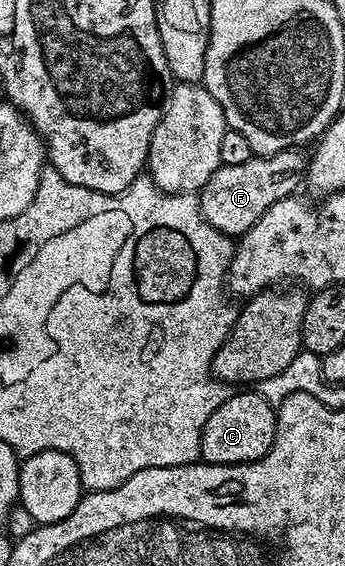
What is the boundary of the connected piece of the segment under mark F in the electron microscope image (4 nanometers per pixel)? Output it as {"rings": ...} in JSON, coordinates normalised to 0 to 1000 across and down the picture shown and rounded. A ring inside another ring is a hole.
{"rings":[[[843,265],[838,269],[803,269],[786,276],[728,276],[719,286],[696,286],[696,293],[661,293],[646,290],[603,314],[603,322],[588,329],[580,341],[580,359],[586,362],[586,382],[612,396],[629,410],[670,420],[699,420],[722,403],[742,399],[742,392],[768,378],[800,357],[823,350],[855,345],[878,323],[893,295],[890,277],[872,276],[872,267]]]}

